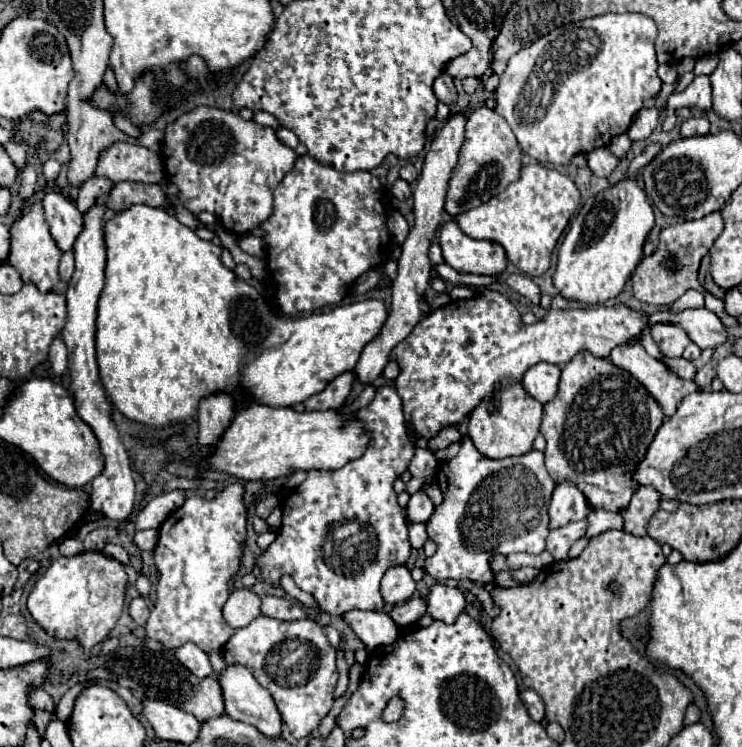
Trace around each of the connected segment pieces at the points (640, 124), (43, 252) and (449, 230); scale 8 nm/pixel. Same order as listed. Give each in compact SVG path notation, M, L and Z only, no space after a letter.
M652 107L652 109L640 109L635 116L627 134L632 141L642 141L648 139L650 133L656 129L658 125L658 117L660 117L662 109Z
M30 203L24 209L22 217L12 223L10 235L12 235L12 249L10 249L8 263L20 273L20 277L22 277L24 283L34 283L40 291L52 291L60 283L58 263L60 263L62 251L56 245L54 237L50 235L48 223L44 219L42 203Z
M448 221L440 229L442 257L458 273L500 275L506 267L506 253L502 245L492 241L476 241L462 233L456 221Z

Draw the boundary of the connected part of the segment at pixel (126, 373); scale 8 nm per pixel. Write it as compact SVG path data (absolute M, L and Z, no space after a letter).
M132 205L130 209L118 213L112 221L106 223L106 285L104 291L100 295L98 301L98 321L96 321L96 357L98 357L98 367L100 367L100 379L102 385L108 393L110 403L130 421L140 421L142 425L154 427L154 429L162 429L162 427L176 427L176 425L184 425L190 427L192 423L196 423L196 413L198 413L198 405L204 397L210 397L212 393L230 393L236 391L238 387L248 391L258 403L262 405L298 405L302 401L306 401L308 397L320 393L334 377L338 377L344 371L352 371L364 345L368 341L372 341L382 323L386 321L386 307L382 301L358 301L358 303L350 303L344 307L336 307L328 313L312 313L310 317L298 317L298 319L290 319L284 315L278 315L276 311L272 311L266 303L266 299L246 281L236 279L234 271L226 269L220 263L220 253L222 247L216 247L212 241L202 241L200 237L196 237L196 233L188 227L184 227L174 215L166 213L164 209L156 209L156 207L148 207L148 205Z

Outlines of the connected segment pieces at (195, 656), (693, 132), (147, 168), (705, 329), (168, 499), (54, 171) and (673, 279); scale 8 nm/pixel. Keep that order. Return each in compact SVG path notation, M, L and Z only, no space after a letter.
M184 643L182 647L176 649L178 661L188 667L196 677L208 677L212 671L212 665L208 661L208 655L194 643Z
M690 117L682 123L680 127L680 137L696 137L696 135L708 135L710 131L710 121L708 117Z
M116 141L108 149L100 151L96 175L112 181L140 181L160 183L164 179L164 159L160 153L142 145Z
M662 307L654 313L648 315L648 323L656 325L660 321L676 321L676 325L680 325L690 341L694 341L700 349L706 347L718 347L726 341L726 327L722 325L722 321L708 309L686 309L680 313L668 313L668 307Z
M174 489L168 493L162 493L158 497L154 497L136 517L136 531L144 531L144 529L158 529L164 519L176 511L182 503L184 503L184 489Z
M48 159L44 163L44 177L46 177L46 181L54 181L58 177L60 169L62 169L62 165L56 159Z
M718 211L710 213L702 219L682 221L672 227L666 227L660 233L660 243L658 243L654 255L644 257L634 271L634 277L632 277L634 297L638 301L650 303L650 305L672 305L688 289L704 291L698 283L700 259L708 253L708 249L720 237L722 231L724 231L724 219Z

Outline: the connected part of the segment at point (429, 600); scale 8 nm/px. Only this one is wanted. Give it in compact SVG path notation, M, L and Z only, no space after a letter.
M432 585L426 599L426 613L432 619L440 619L444 623L454 623L456 617L464 611L464 593L458 587L448 587L448 585Z

